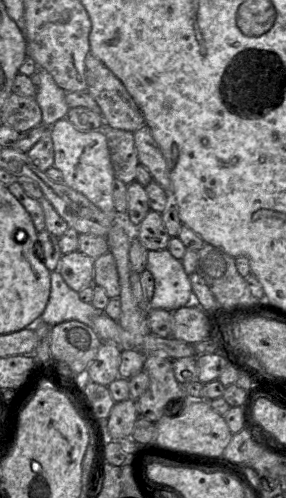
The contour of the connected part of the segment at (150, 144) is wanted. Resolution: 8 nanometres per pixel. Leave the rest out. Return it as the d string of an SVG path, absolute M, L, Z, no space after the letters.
M144 124L133 135L139 164L145 166L151 173L152 180L156 181L168 193L170 179L166 160L152 137L149 126Z

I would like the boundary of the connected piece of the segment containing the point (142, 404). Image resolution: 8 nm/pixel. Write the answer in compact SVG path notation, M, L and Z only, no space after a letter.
M146 355L144 371L149 376L148 389L136 400L139 417L156 423L173 399L185 397L182 385L176 380L173 360L165 356Z

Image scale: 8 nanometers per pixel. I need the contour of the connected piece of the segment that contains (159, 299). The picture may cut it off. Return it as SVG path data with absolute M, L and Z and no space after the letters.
M167 248L163 250L148 250L146 269L152 273L155 281L154 294L148 302L149 309L165 309L174 312L181 307L193 303L193 291L189 275L185 272L182 261L176 259Z

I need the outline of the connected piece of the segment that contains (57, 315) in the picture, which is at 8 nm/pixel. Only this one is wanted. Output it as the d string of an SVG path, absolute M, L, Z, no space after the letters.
M53 271L50 274L51 288L47 306L41 320L55 326L66 321L79 321L92 326L92 319L104 312L96 309L91 303L80 300L78 292L71 289L62 276Z

